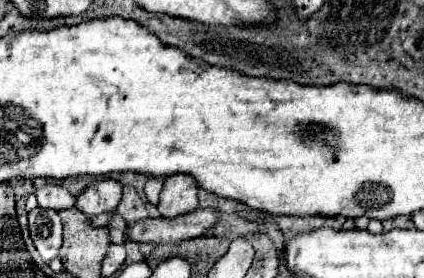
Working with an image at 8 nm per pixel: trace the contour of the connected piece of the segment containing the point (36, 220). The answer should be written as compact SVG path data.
M47 208L31 210L29 228L33 244L45 262L49 262L53 256L59 254L63 242L63 228L61 228L61 218L55 210Z

